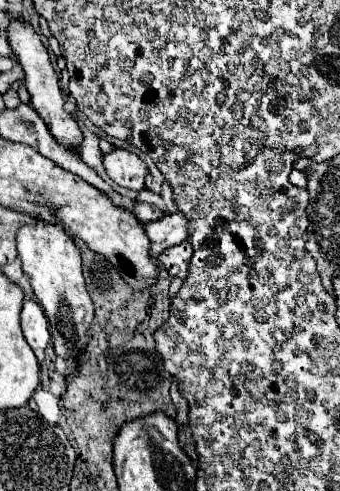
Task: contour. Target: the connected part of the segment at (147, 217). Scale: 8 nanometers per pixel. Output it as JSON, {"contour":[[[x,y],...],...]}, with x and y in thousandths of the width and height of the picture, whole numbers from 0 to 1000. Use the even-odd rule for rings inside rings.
{"contour":[[[394,413],[394,430],[400,430],[400,446],[418,450],[418,454],[435,454],[435,450],[453,450],[453,446],[471,446],[482,442],[482,434],[435,413]]]}

